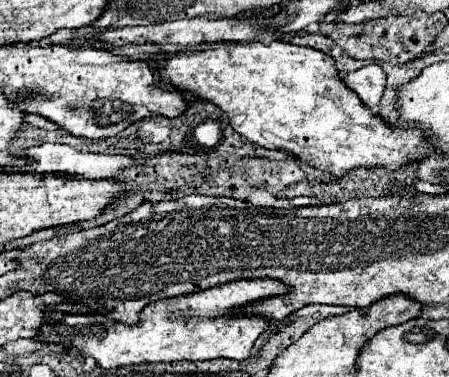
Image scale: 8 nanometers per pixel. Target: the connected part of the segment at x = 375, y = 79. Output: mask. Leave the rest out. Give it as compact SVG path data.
M371 63L357 71L345 73L343 83L359 95L363 105L373 109L379 105L379 99L385 89L385 71L377 63Z

